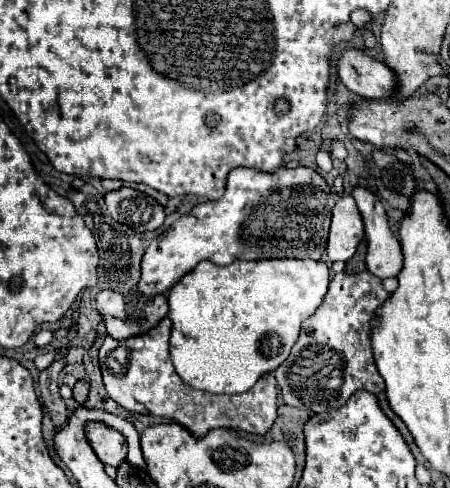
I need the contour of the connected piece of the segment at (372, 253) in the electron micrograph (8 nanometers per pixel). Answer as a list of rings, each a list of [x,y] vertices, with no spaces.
[[[362,185],[352,187],[352,197],[356,199],[364,225],[366,225],[368,271],[380,279],[396,277],[396,273],[400,273],[400,265],[402,265],[400,241],[392,235],[392,231],[388,227],[388,217],[386,217],[386,211],[384,211],[380,199]]]

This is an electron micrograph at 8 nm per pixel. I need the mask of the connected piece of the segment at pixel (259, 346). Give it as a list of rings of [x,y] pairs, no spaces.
[[[264,259],[236,261],[226,267],[204,261],[188,271],[170,291],[168,305],[172,319],[170,357],[176,373],[194,389],[208,393],[244,393],[264,373],[274,371],[286,361],[292,345],[298,339],[300,323],[316,313],[328,291],[330,269],[324,261],[312,259]]]

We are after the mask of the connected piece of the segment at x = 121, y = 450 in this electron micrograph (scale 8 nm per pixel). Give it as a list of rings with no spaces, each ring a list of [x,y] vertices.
[[[88,421],[88,425],[84,429],[86,429],[88,443],[92,445],[94,453],[98,455],[98,459],[104,465],[118,467],[126,459],[128,447],[126,447],[126,439],[120,431],[112,429],[110,425],[104,425],[100,421]]]

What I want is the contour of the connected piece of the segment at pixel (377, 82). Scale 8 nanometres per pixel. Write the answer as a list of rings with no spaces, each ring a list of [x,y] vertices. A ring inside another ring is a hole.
[[[346,49],[342,51],[342,55],[336,61],[338,67],[338,77],[340,81],[358,97],[364,99],[390,99],[390,95],[396,89],[396,75],[392,73],[392,69],[388,69],[382,61],[376,61],[372,57],[368,57],[364,51],[360,49]]]

